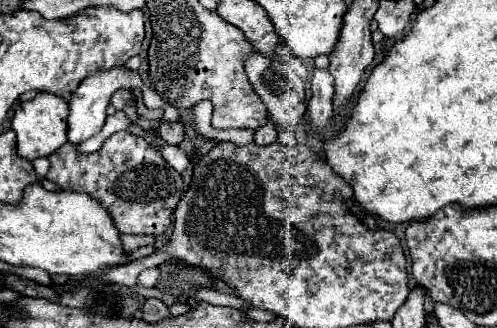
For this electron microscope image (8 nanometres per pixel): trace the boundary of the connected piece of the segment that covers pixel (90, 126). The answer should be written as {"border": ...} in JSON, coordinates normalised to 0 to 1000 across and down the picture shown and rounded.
{"border":[[[233,207],[233,213],[209,213],[209,226],[185,226],[177,232],[153,280],[145,280],[137,323],[141,323],[141,354],[137,354],[137,433],[157,439],[169,433],[177,421],[185,421],[189,409],[197,409],[209,384],[213,366],[213,323],[221,317],[221,293],[241,274],[241,268],[282,268],[286,244],[274,220],[262,220],[254,207]]]}

